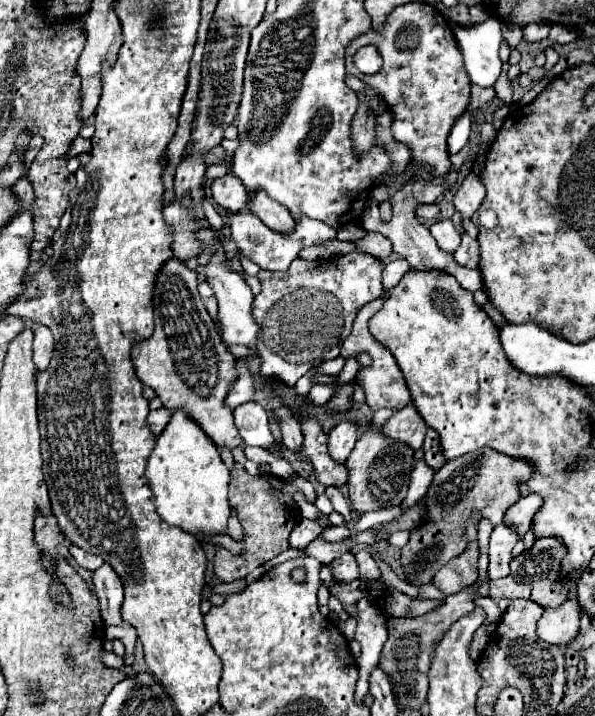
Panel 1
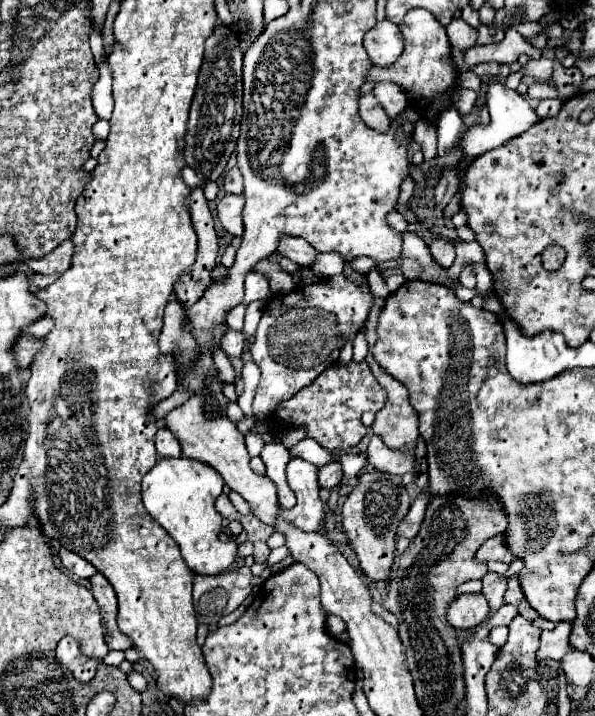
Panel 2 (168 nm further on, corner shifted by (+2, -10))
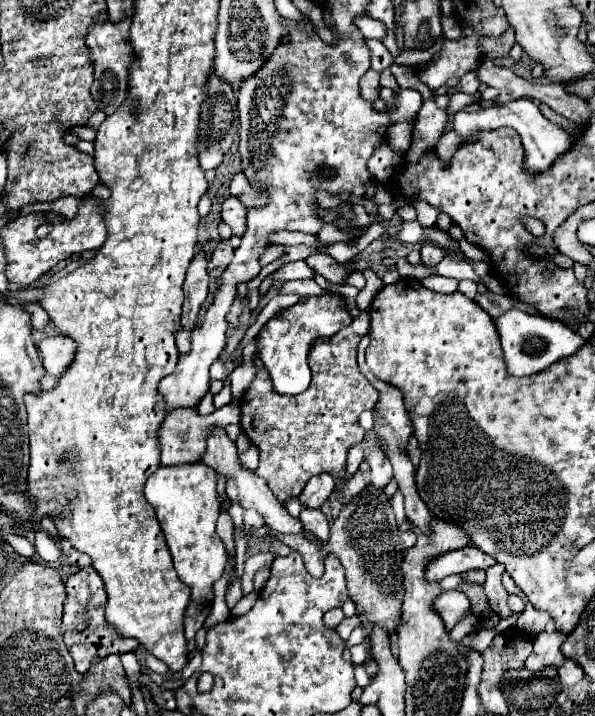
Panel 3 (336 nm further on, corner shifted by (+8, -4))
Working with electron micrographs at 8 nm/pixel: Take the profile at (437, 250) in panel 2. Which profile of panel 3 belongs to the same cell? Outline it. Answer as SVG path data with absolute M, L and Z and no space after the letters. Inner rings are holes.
M423 244L421 246L421 260L425 266L437 266L443 260L443 250L435 244Z

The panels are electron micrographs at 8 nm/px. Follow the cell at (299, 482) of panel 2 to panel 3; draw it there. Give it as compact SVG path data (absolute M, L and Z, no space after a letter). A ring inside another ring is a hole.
M303 506L301 524L305 524L305 532L309 532L311 536L317 536L317 540L321 540L321 544L325 544L329 540L329 522L321 510Z

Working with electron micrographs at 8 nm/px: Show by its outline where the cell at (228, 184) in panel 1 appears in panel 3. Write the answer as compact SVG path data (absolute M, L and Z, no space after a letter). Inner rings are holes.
M233 196L223 202L221 220L231 226L235 236L243 236L243 232L245 232L245 212L247 212L247 208Z

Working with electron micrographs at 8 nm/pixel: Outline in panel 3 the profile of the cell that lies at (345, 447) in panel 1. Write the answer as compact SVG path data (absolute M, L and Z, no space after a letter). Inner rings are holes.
M319 474L319 476L313 476L305 490L301 492L299 496L299 502L307 508L321 508L323 502L329 498L329 494L333 492L333 486L335 486L335 480L329 476L329 474Z

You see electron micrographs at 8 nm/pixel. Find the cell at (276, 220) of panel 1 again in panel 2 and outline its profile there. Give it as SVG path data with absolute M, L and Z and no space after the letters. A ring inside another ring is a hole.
M283 238L283 242L279 242L277 254L307 268L315 260L317 252L311 246L307 246L307 242L303 242L303 238Z

